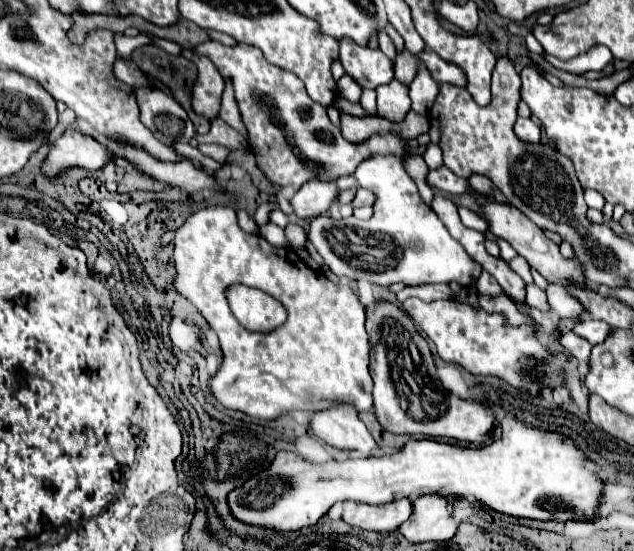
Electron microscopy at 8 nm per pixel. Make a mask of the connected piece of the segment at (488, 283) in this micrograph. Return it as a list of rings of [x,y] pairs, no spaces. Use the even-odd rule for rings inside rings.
[[[483,270],[481,278],[479,278],[479,282],[477,282],[477,294],[479,294],[479,296],[497,298],[497,296],[503,296],[505,292],[503,292],[503,288],[499,286],[495,278]]]

